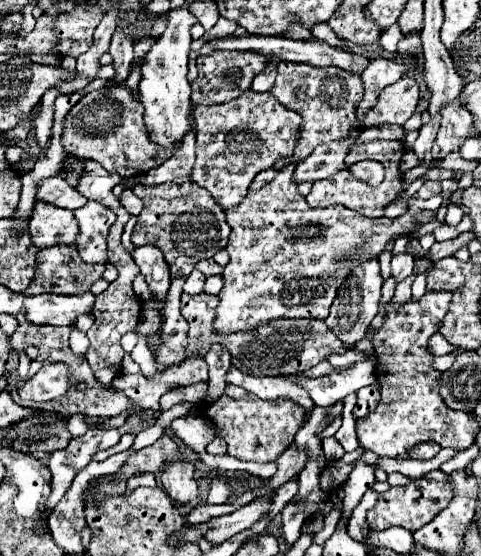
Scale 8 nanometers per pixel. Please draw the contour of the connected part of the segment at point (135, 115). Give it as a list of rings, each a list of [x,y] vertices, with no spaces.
[[[103,87],[99,91],[87,93],[65,117],[63,147],[69,153],[77,153],[81,159],[93,159],[107,171],[121,177],[137,177],[149,169],[165,163],[155,157],[155,145],[147,141],[143,133],[143,105],[137,95],[123,87]]]

